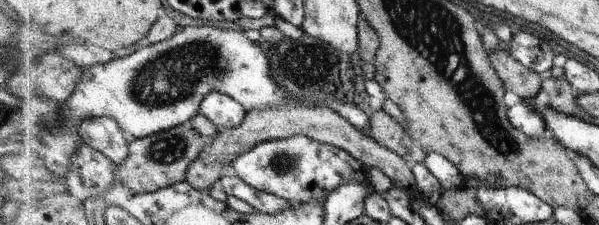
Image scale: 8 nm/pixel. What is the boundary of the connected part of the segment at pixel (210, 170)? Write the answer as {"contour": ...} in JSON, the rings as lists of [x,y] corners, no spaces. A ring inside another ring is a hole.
{"contour":[[[280,106],[278,108],[266,110],[252,110],[247,113],[246,120],[238,128],[228,128],[228,130],[219,130],[218,134],[212,139],[207,139],[207,144],[200,158],[192,162],[188,170],[188,178],[197,189],[204,192],[210,192],[214,187],[220,185],[220,180],[230,172],[232,164],[236,158],[244,156],[253,148],[256,148],[263,142],[276,139],[285,139],[294,135],[304,134],[314,140],[338,146],[351,153],[357,161],[360,161],[366,167],[372,166],[378,168],[385,176],[388,176],[394,184],[402,188],[417,189],[415,176],[412,170],[406,164],[405,158],[400,157],[396,152],[380,146],[373,138],[358,132],[347,120],[344,120],[337,112],[334,112],[328,106]]]}

